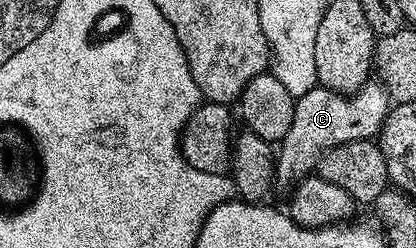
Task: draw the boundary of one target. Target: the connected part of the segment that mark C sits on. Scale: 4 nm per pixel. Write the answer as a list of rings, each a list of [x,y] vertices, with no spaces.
[[[367,80],[359,86],[359,89],[349,94],[328,90],[318,84],[301,98],[295,99],[294,124],[290,124],[290,132],[286,132],[283,143],[279,147],[279,161],[281,158],[296,173],[296,176],[300,176],[311,171],[308,170],[311,166],[313,169],[317,165],[321,154],[338,144],[363,138],[375,139],[384,129],[384,123],[387,122],[390,113],[390,105],[388,106],[390,90],[383,81],[381,82]]]

